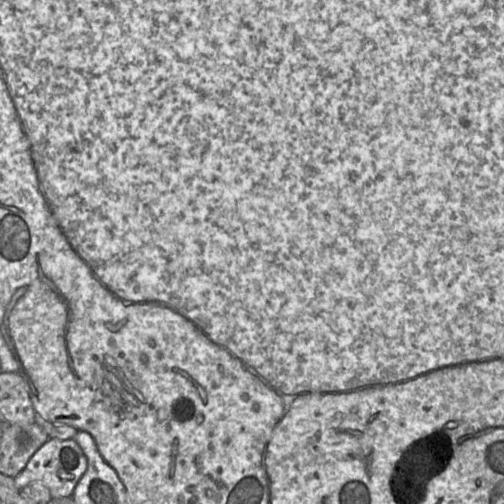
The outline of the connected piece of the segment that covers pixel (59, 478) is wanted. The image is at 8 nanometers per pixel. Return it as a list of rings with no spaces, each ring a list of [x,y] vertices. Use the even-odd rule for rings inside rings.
[[[49,438],[29,459],[25,468],[14,477],[18,490],[33,483],[40,482],[45,485],[55,499],[72,497],[73,491],[87,470],[87,458],[74,439]]]

